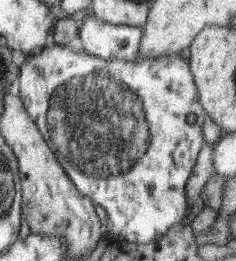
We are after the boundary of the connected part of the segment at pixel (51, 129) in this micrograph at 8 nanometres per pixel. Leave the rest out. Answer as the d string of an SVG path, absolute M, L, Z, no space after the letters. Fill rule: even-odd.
M49 44L41 50L37 49L32 55L18 58L20 65L20 99L25 104L28 112L33 116L41 136L48 141L49 148L56 154L56 158L63 166L64 171L74 182L80 193L95 201L107 212L106 234L110 238L117 238L132 243L147 244L155 239L159 239L167 234L171 228L183 223L185 215L189 212L189 198L187 197L188 182L192 178L193 168L197 154L203 146L203 134L201 126L205 120L205 111L199 101L199 88L196 87L195 77L193 76L190 60L180 54L166 54L158 58L148 58L147 60L103 60L98 56L91 56L82 50L78 44L63 47L57 44Z

